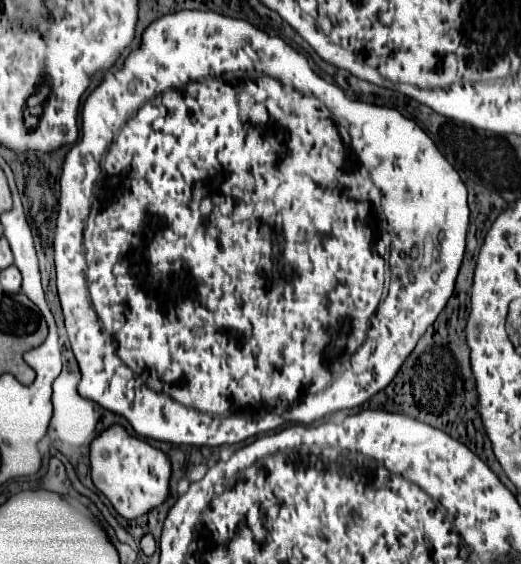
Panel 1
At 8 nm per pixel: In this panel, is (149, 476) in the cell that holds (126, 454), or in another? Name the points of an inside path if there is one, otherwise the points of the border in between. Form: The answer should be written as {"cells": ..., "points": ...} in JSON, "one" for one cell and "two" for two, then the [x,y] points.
{"cells":"one","points":[[148,477]]}

